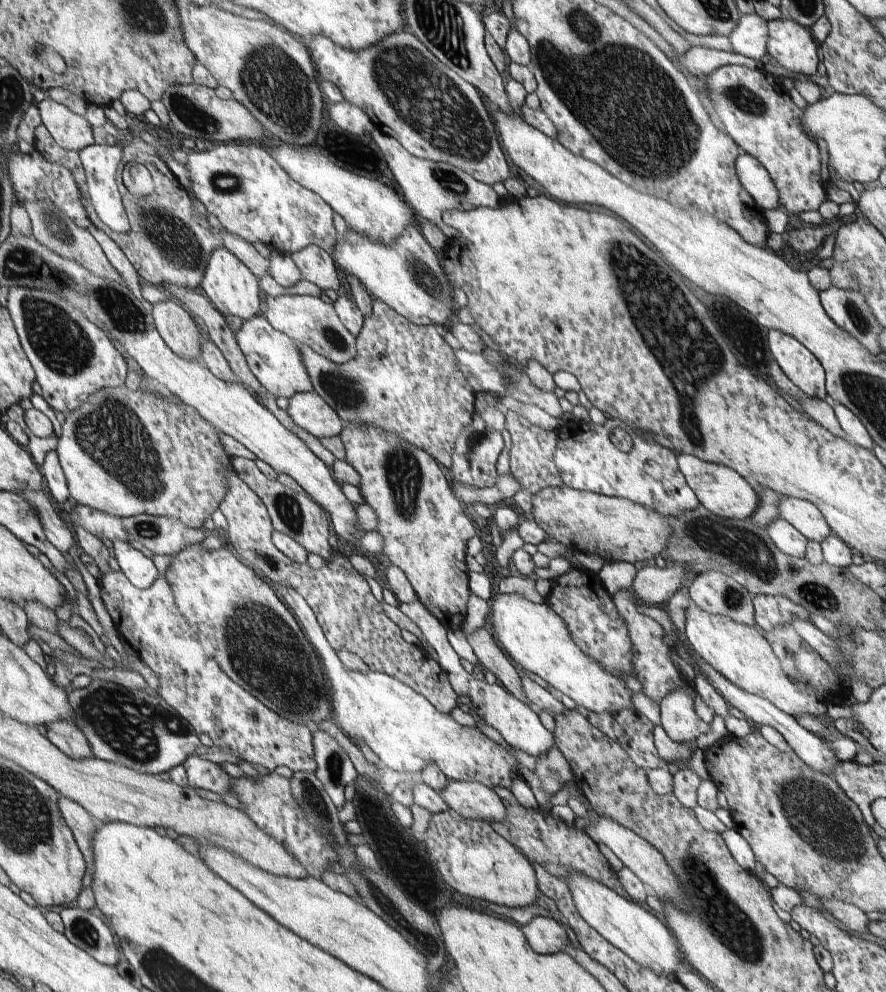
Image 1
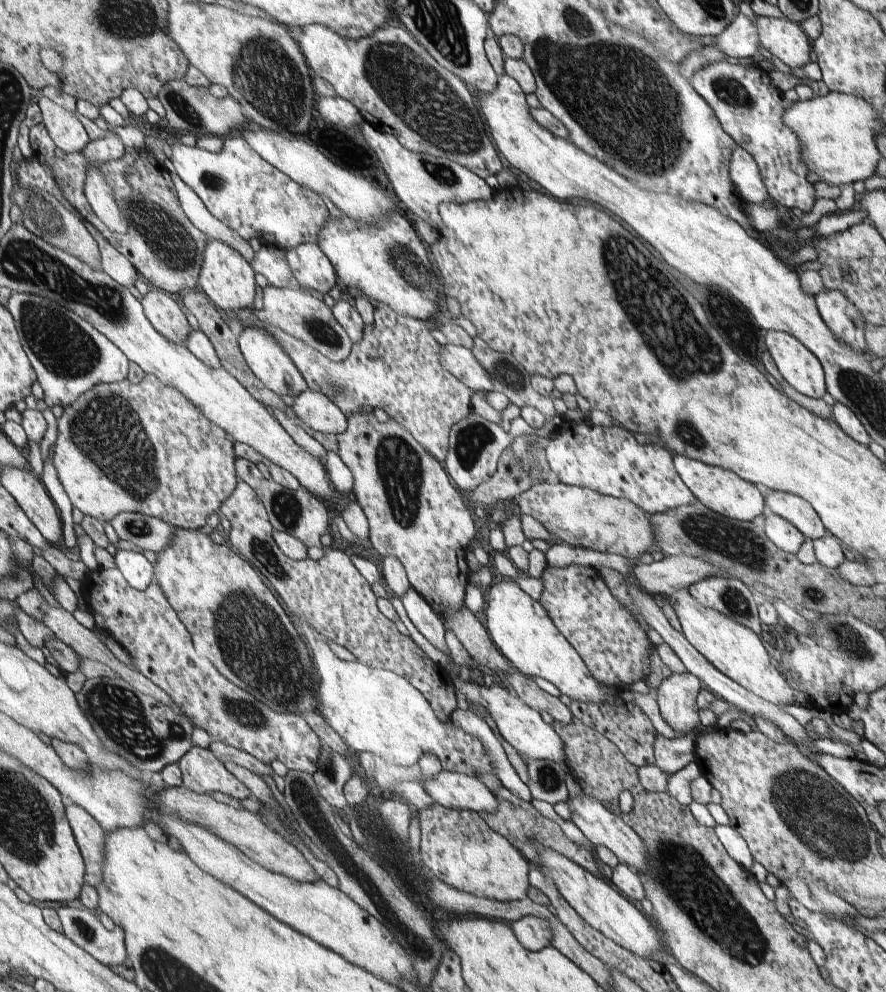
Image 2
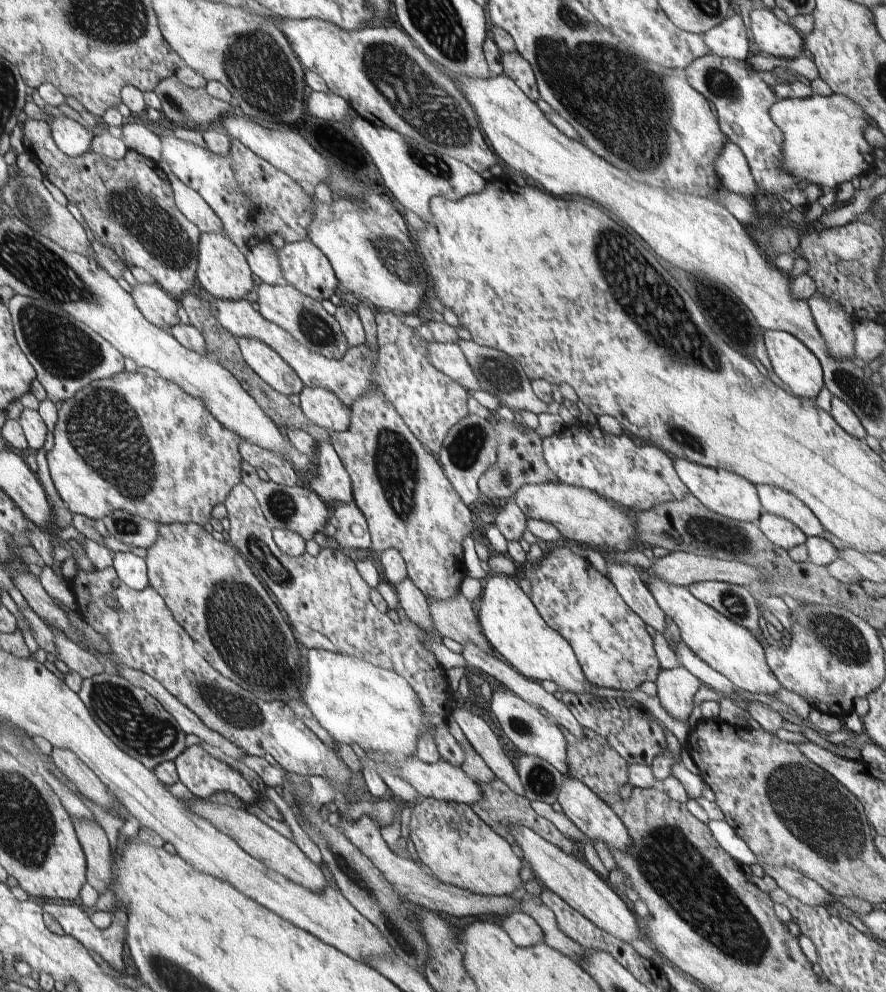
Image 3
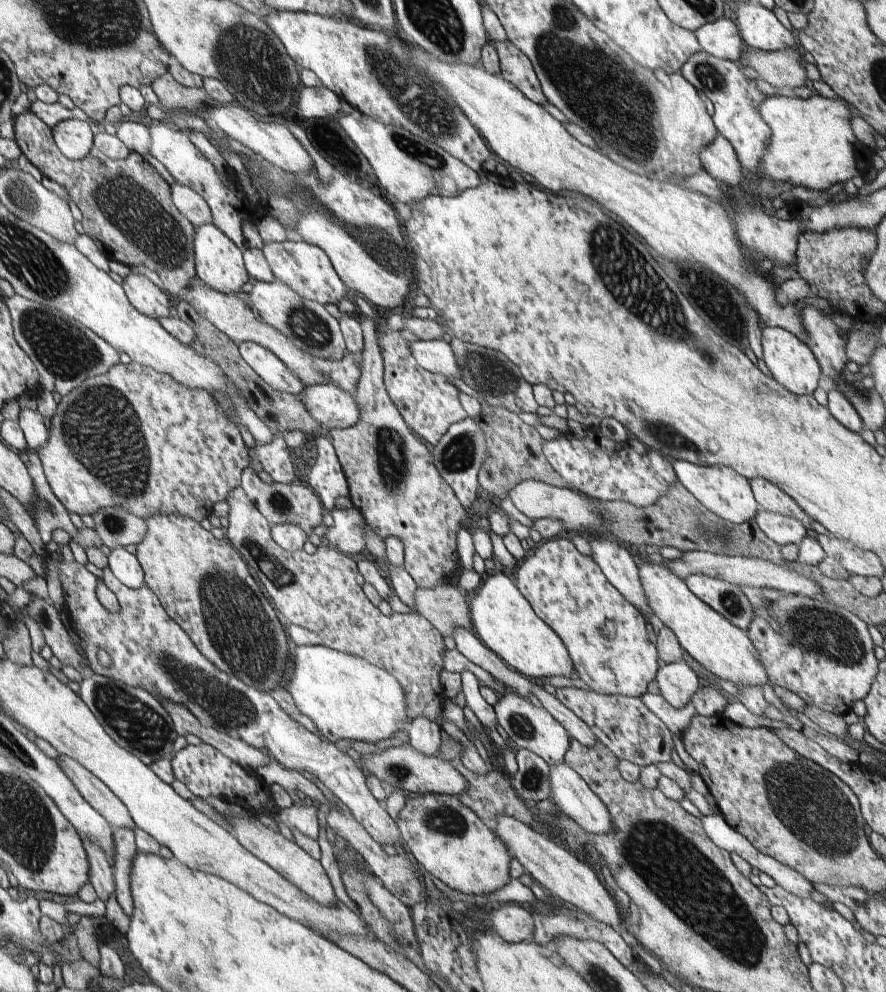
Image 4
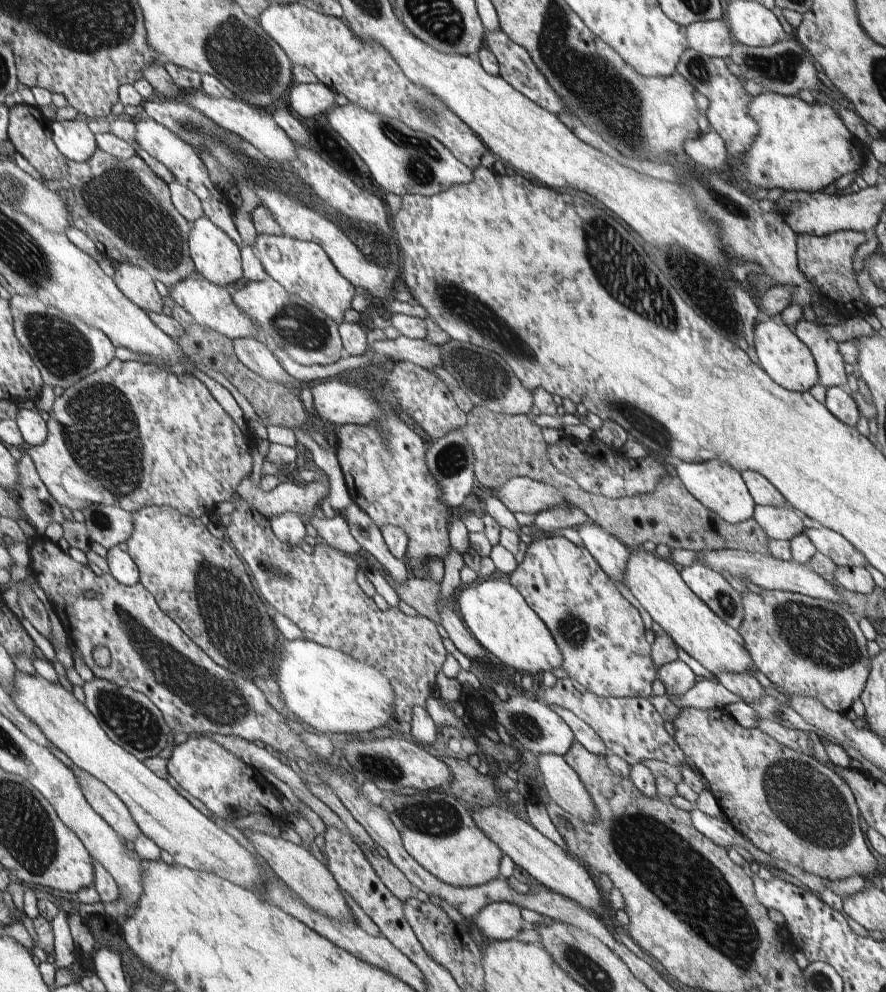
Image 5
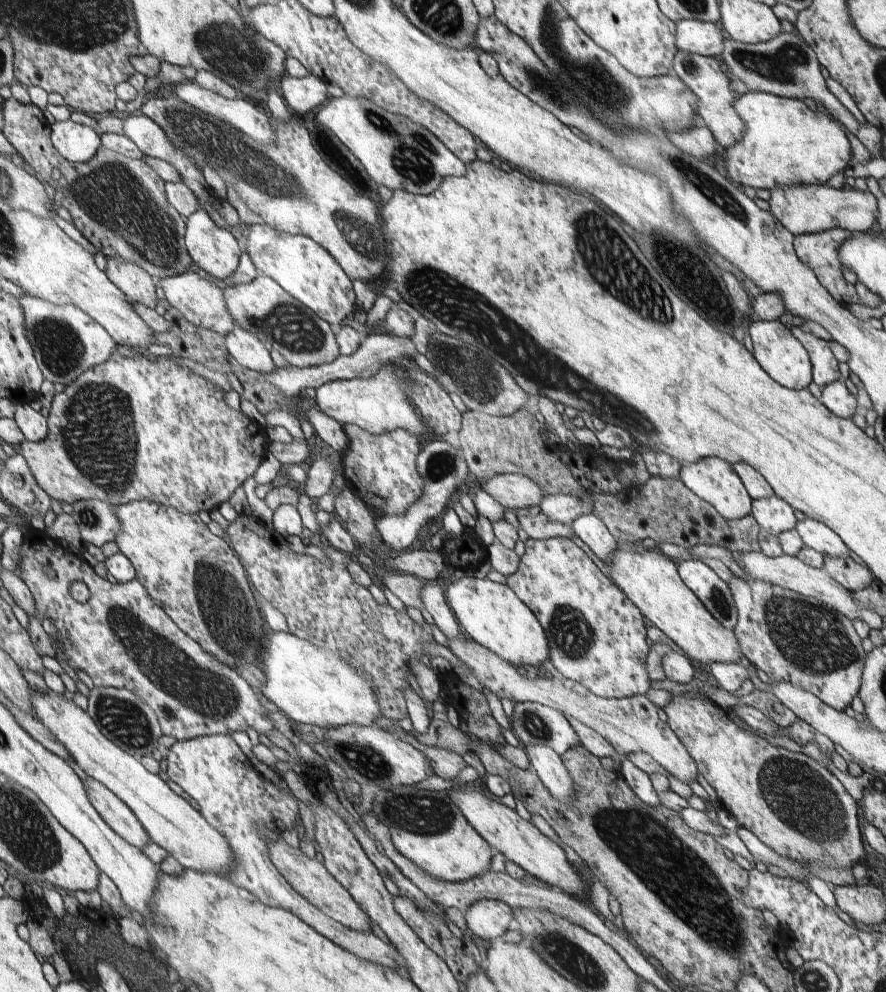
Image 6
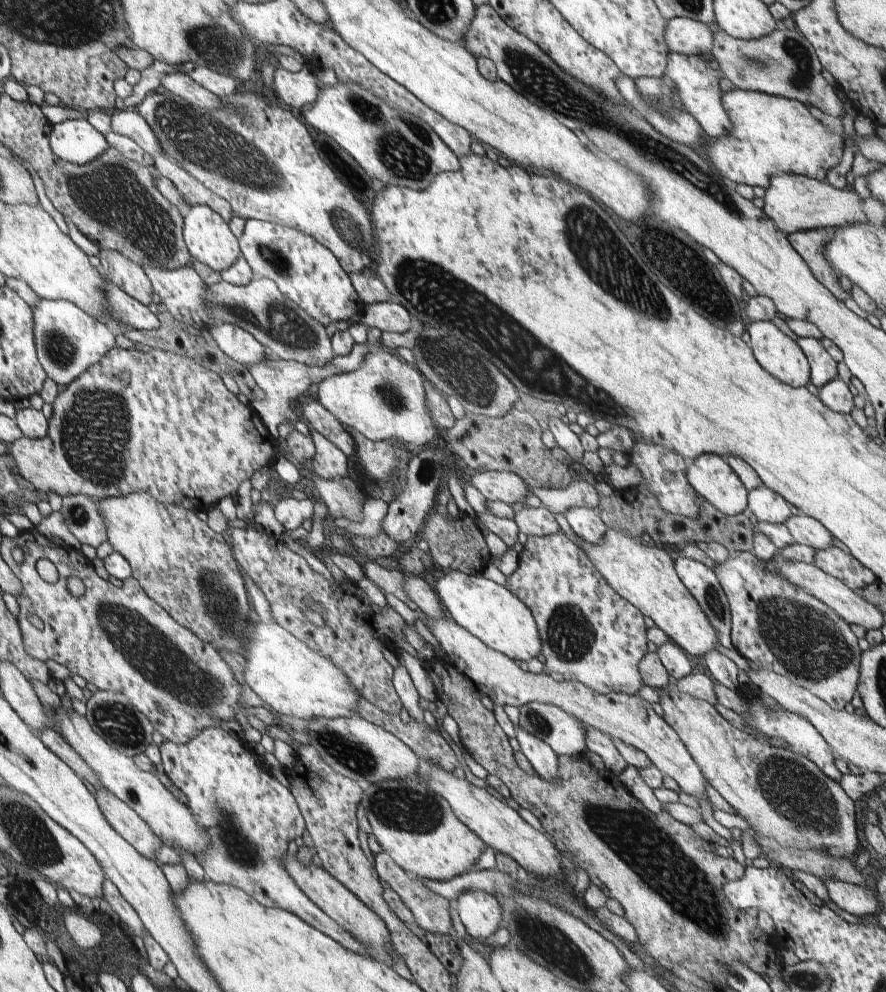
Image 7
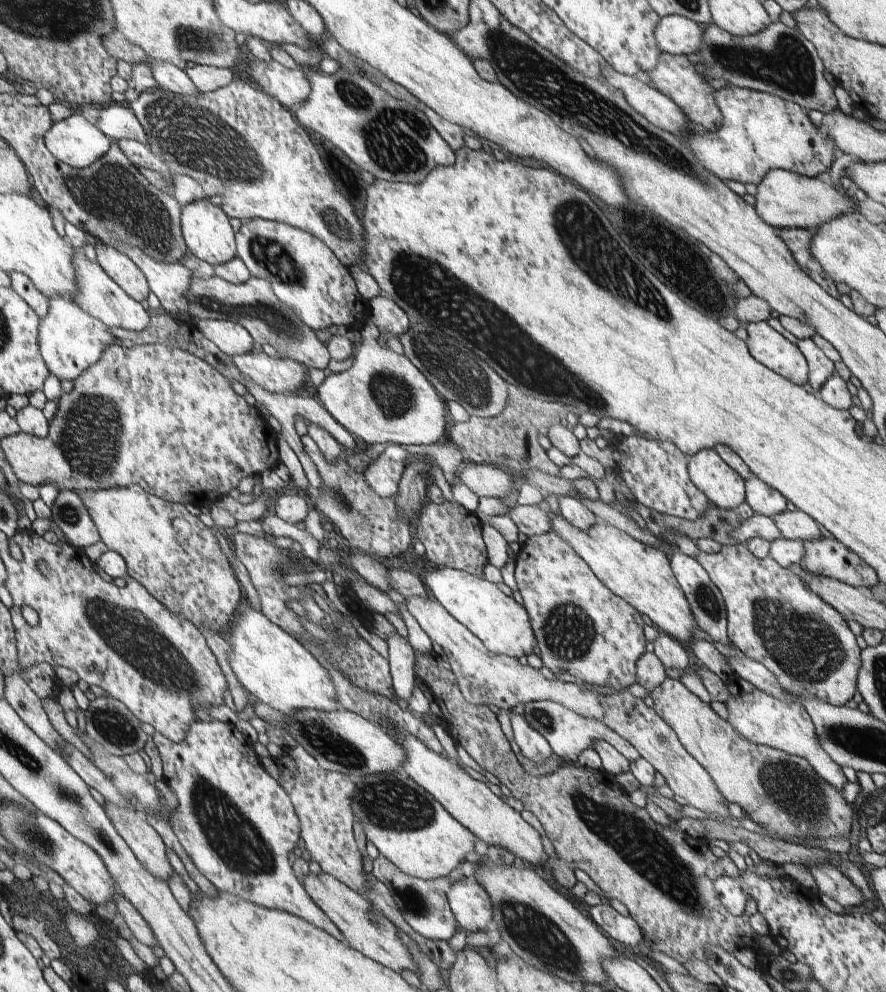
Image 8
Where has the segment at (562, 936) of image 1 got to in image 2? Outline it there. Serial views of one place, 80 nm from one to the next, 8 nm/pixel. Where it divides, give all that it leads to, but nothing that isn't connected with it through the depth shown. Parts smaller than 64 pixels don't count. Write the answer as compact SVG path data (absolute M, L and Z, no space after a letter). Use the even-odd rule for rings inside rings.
M526 915L514 921L513 929L519 941L531 951L539 951L551 946L553 939L549 922L540 917Z

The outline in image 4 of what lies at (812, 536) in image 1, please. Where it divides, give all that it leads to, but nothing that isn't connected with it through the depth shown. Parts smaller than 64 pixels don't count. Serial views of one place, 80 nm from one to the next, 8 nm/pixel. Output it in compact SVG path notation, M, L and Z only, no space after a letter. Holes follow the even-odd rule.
M753 479L750 482L760 508L787 517L794 517L807 528L808 532L814 532L813 518L781 488L764 479Z

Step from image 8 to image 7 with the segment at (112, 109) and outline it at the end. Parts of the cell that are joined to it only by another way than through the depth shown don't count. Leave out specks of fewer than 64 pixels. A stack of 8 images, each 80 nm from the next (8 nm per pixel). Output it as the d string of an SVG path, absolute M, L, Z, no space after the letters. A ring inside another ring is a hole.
M114 109L109 112L109 116L112 131L131 138L153 157L163 152L159 138L139 112Z

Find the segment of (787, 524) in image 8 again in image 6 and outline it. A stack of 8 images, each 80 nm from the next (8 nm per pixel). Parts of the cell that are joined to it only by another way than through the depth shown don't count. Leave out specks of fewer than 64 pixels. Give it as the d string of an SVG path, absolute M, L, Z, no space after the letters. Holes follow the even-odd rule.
M806 518L800 521L794 530L798 531L806 547L810 547L824 556L850 558L851 550L846 543L822 522Z

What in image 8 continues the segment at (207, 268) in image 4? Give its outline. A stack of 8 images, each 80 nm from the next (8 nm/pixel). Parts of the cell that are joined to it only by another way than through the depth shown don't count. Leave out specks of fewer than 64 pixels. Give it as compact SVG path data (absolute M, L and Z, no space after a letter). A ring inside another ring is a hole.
M202 199L182 207L182 234L185 234L191 254L214 267L224 265L236 256L237 242L234 242L234 230L226 218L226 213L210 201Z

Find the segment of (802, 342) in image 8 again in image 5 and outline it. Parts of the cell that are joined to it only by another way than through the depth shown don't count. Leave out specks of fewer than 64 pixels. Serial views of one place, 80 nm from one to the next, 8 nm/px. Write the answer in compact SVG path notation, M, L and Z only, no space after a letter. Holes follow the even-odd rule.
M802 318L796 323L794 332L810 349L814 357L819 383L826 388L846 386L845 360L838 350L840 343L829 336L825 326Z

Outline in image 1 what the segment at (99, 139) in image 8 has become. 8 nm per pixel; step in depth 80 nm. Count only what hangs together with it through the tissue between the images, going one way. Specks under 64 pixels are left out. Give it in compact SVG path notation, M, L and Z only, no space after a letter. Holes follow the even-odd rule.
M48 97L36 105L43 125L63 149L79 153L94 144L92 127L85 117Z

